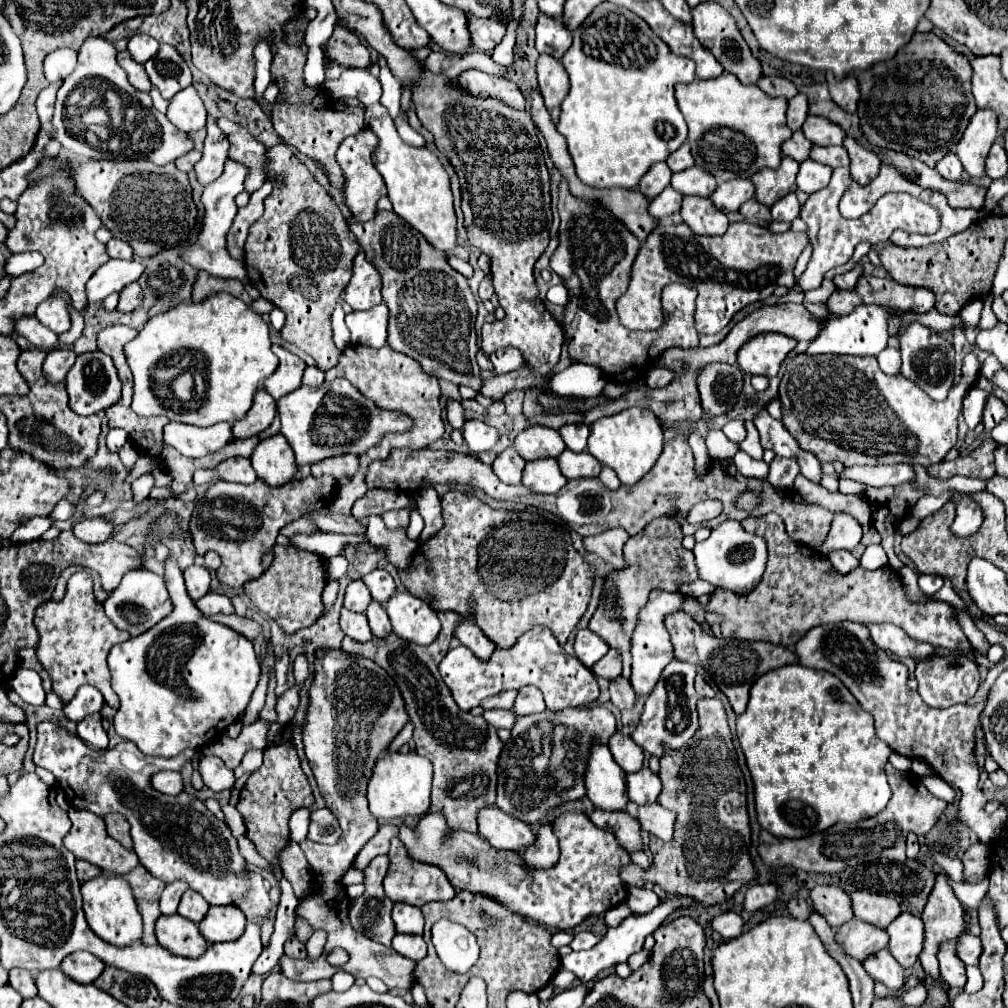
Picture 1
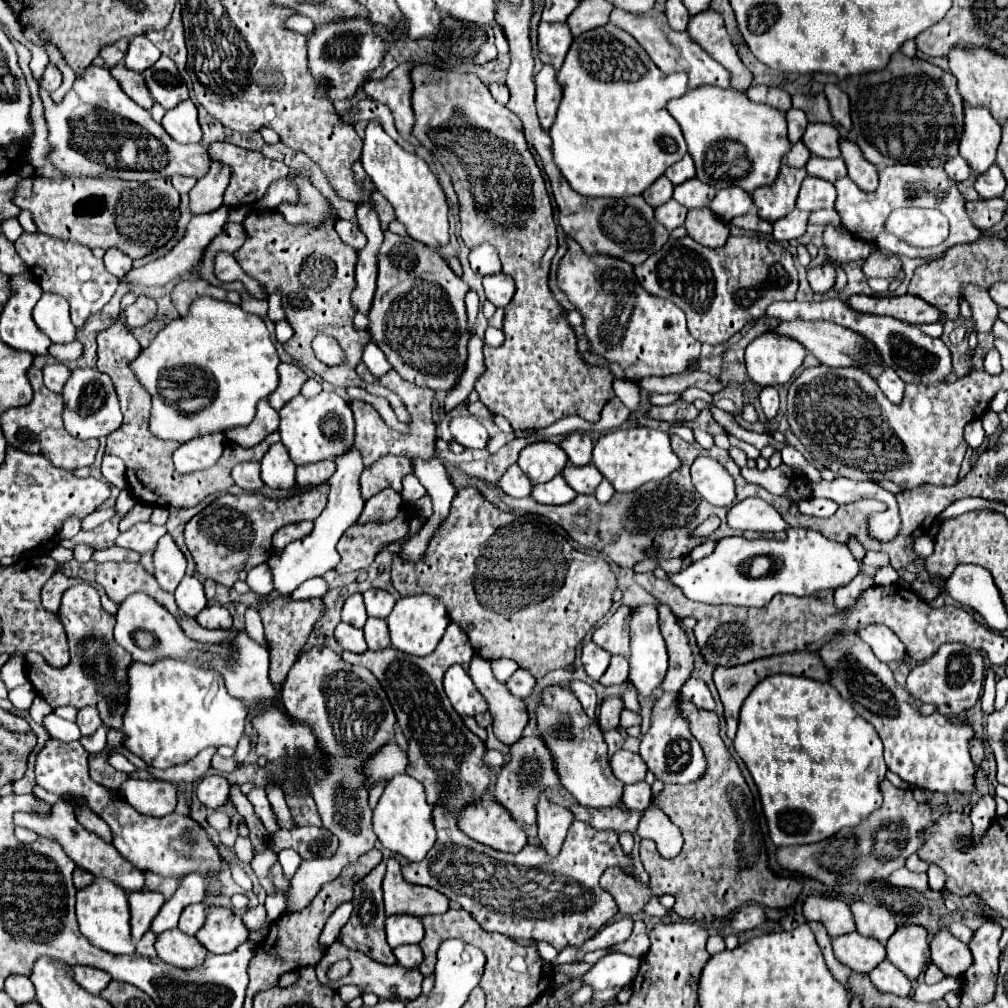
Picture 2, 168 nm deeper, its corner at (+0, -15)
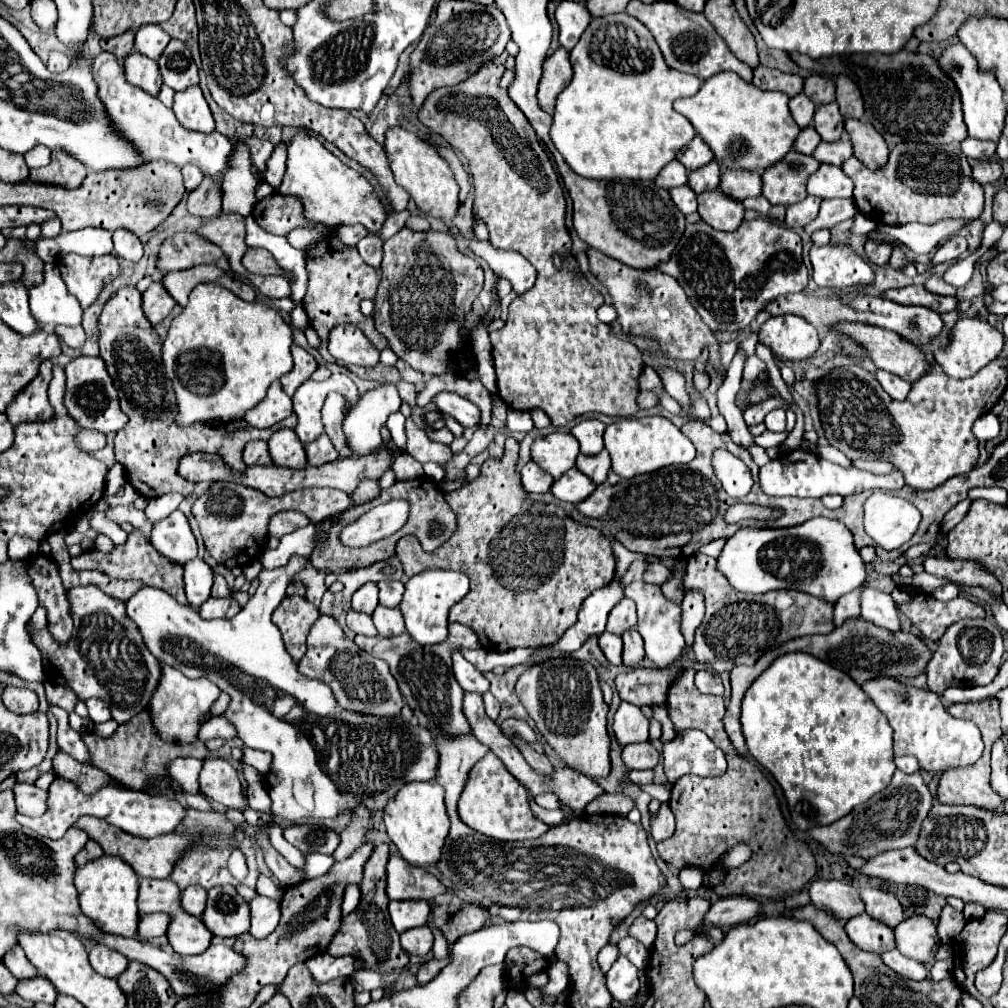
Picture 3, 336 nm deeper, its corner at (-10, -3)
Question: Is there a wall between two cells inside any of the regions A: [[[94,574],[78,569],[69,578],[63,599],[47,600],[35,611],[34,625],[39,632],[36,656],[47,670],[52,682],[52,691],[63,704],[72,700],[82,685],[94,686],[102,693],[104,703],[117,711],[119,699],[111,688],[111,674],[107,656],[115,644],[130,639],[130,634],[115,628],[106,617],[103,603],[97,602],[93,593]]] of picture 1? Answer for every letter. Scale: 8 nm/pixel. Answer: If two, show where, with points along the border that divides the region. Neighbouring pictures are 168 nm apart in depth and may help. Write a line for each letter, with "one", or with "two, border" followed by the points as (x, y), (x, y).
A: one

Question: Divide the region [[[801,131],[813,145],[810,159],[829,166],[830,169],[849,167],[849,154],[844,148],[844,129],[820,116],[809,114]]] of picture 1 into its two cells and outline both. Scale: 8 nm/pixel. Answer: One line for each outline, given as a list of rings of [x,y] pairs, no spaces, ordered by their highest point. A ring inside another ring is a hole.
[[[809,114],[801,131],[807,140],[815,146],[843,145],[846,133],[838,124],[820,116]]]
[[[844,145],[812,146],[810,159],[829,166],[830,169],[849,167],[849,154]]]

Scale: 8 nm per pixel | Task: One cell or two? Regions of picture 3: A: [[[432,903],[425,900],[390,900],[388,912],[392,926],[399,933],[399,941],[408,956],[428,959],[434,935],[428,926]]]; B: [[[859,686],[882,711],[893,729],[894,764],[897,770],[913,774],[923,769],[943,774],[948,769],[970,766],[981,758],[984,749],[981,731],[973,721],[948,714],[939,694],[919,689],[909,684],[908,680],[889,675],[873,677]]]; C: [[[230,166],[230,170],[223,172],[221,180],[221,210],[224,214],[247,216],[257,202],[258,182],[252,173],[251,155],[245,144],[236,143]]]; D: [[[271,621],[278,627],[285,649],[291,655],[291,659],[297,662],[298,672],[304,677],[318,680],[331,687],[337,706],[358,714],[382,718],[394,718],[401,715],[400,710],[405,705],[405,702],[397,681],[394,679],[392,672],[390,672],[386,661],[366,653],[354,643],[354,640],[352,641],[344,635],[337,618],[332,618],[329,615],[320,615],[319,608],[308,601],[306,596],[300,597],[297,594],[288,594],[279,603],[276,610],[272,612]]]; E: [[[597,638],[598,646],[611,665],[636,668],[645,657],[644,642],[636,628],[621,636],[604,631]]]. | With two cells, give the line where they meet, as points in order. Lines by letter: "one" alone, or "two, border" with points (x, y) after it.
A: two, border (426, 925), (408, 928), (399, 934)
B: two, border (895, 757), (911, 755), (917, 761), (920, 768)
C: one
D: two, border (321, 615), (310, 627), (306, 637), (306, 648), (299, 662)
E: two, border (621, 635), (622, 650), (622, 664)

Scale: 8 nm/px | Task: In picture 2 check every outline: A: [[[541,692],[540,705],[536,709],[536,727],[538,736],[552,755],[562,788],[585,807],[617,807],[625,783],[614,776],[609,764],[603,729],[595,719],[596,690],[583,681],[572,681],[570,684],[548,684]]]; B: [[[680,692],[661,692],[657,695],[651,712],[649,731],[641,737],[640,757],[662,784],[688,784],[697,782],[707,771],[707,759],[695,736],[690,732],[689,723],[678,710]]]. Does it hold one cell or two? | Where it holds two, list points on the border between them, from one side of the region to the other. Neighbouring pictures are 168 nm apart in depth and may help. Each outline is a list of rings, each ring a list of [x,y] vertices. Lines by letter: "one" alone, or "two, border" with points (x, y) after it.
A: two, border (568, 684), (583, 710), (594, 719)
B: one

